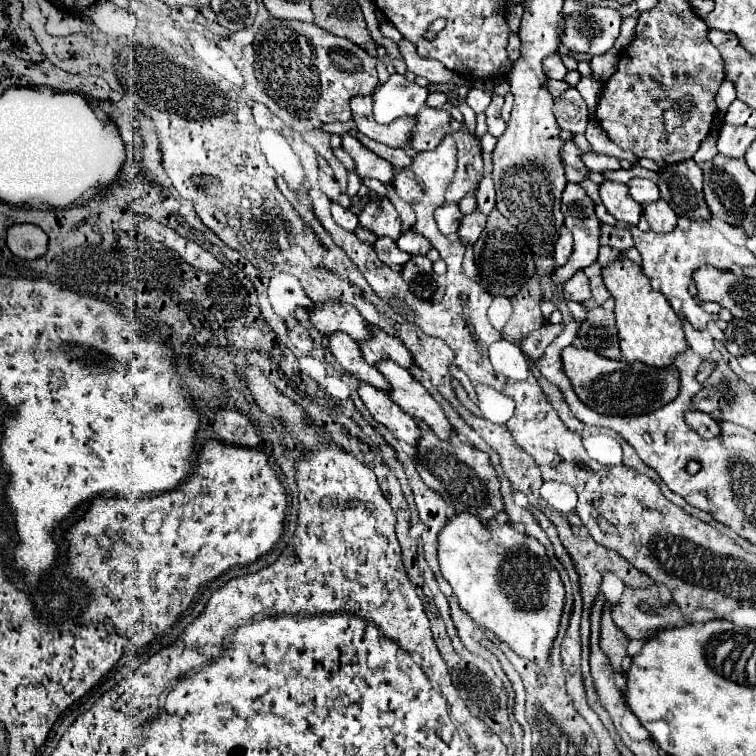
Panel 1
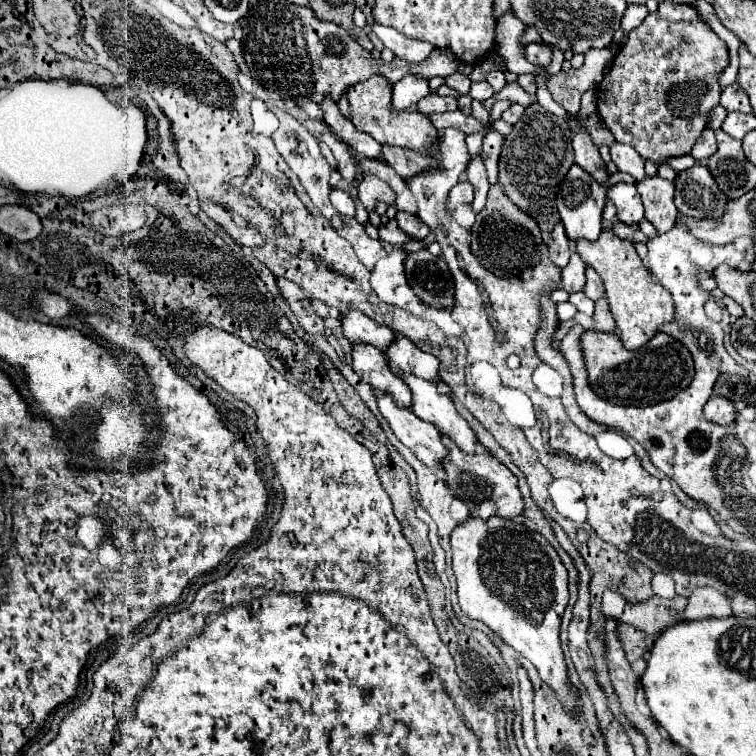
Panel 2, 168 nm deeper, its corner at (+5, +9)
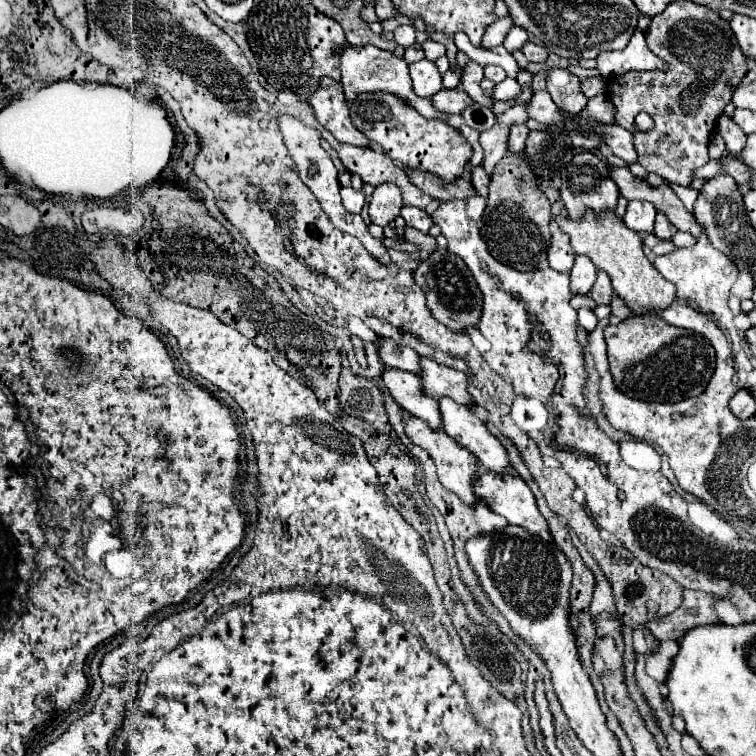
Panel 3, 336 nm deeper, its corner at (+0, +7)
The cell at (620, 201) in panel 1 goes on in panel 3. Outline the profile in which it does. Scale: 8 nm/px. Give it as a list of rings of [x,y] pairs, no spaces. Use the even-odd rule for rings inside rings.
[[[631,200],[627,206],[627,212],[623,216],[623,222],[627,224],[627,228],[631,228],[635,232],[651,234],[653,224],[655,224],[655,214],[657,214],[657,210],[653,208],[653,204],[643,202],[643,200]]]

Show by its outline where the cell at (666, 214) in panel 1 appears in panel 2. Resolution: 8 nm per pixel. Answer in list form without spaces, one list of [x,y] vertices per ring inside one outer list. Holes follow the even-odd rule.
[[[654,176],[654,178],[648,178],[646,182],[638,182],[636,186],[646,208],[646,220],[652,222],[658,232],[670,230],[678,214],[672,202],[674,184],[670,180]]]

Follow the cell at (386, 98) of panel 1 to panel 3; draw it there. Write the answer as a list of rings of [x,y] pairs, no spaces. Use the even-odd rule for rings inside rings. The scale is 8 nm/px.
[[[423,58],[419,62],[409,64],[409,70],[411,70],[411,80],[413,80],[413,90],[417,96],[431,98],[433,94],[437,94],[443,88],[441,74],[439,74],[435,62]]]

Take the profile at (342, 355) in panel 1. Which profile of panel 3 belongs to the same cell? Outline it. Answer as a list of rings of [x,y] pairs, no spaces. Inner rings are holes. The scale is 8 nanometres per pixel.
[[[387,368],[383,374],[383,382],[405,412],[425,420],[431,428],[441,430],[441,410],[437,408],[435,398],[429,398],[421,392],[421,378],[417,378],[411,372]]]

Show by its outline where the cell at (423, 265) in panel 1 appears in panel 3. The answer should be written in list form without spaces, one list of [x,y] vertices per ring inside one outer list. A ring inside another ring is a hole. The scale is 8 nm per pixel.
[[[435,252],[429,260],[423,260],[419,264],[419,268],[413,272],[413,276],[415,276],[415,282],[427,294],[427,306],[429,306],[431,314],[441,324],[445,324],[453,332],[465,332],[469,326],[479,324],[481,310],[483,310],[483,294],[473,278],[473,274],[469,272],[469,268],[465,266],[465,262],[459,256],[453,256],[453,254],[443,256],[439,252]]]

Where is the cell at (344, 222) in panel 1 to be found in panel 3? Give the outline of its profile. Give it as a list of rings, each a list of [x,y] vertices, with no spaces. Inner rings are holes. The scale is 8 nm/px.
[[[341,188],[341,196],[343,196],[343,206],[347,212],[359,214],[363,204],[365,204],[365,194],[361,190],[353,190],[353,188]]]

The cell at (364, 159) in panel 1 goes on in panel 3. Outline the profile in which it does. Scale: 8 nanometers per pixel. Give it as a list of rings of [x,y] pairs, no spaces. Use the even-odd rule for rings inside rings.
[[[321,78],[321,84],[313,96],[309,96],[309,104],[315,110],[317,120],[339,140],[353,146],[369,146],[369,140],[353,126],[349,118],[349,106],[341,88],[341,82]]]

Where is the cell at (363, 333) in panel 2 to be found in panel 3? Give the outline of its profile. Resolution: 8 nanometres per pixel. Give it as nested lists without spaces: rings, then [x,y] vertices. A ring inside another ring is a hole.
[[[381,338],[379,340],[379,356],[389,368],[399,368],[405,372],[421,374],[421,364],[419,364],[419,354],[407,346],[397,346],[393,340]]]

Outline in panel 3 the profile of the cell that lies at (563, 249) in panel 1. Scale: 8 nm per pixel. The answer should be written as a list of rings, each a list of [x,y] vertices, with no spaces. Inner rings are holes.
[[[553,230],[553,238],[551,238],[551,246],[549,246],[549,252],[547,252],[547,260],[549,260],[549,266],[557,272],[563,272],[563,274],[569,274],[571,268],[573,268],[573,260],[575,260],[575,252],[571,248],[571,242],[569,242],[569,236],[561,230]]]

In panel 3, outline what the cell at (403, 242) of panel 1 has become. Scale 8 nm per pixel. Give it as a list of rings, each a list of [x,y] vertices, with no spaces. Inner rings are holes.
[[[403,206],[401,212],[399,212],[399,216],[405,220],[407,226],[417,228],[419,232],[425,232],[425,234],[429,232],[429,228],[433,224],[431,216],[425,210],[419,210],[419,208],[413,208],[413,206]]]

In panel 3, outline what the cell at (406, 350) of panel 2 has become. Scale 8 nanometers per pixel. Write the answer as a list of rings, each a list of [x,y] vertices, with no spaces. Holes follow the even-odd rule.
[[[421,358],[421,370],[423,370],[421,372],[423,390],[427,396],[431,396],[435,400],[447,396],[463,406],[475,404],[473,396],[469,394],[469,388],[467,388],[465,372],[441,366],[429,358]]]

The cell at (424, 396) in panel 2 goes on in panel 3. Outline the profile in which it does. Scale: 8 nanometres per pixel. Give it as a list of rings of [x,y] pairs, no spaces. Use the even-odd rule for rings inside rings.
[[[441,398],[439,408],[443,414],[443,430],[467,448],[477,460],[493,472],[507,472],[511,462],[505,446],[487,430],[487,426],[467,408],[453,400]]]

